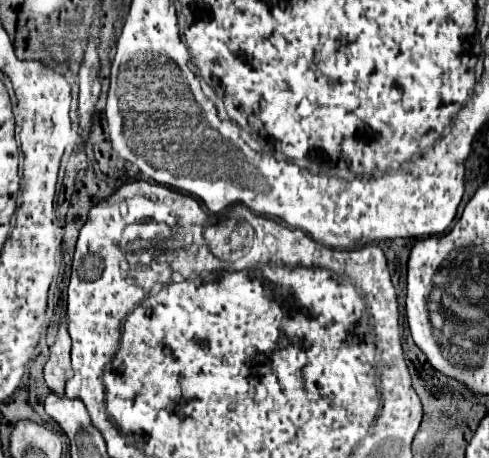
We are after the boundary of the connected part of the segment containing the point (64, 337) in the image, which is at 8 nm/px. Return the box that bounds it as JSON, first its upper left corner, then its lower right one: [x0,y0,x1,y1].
[44,321,72,395]

